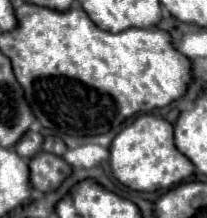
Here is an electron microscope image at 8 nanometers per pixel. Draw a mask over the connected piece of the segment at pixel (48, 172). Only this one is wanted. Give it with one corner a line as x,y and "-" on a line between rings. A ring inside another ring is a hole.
40,150
28,162
30,168
30,184
40,192
50,192
60,186
60,182
70,174
70,166
56,154
48,154

